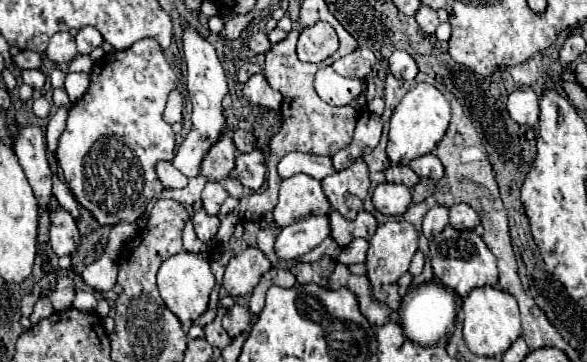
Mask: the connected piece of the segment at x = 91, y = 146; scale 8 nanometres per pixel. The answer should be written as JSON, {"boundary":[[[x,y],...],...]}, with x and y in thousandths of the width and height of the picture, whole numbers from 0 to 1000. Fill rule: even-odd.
{"boundary":[[[247,105],[230,116],[220,138],[186,144],[165,166],[155,193],[155,238],[148,260],[121,293],[114,354],[101,381],[97,448],[131,558],[158,586],[172,624],[230,613],[247,586],[254,552],[278,525],[264,481],[264,448],[295,442],[298,365],[274,315],[281,304],[284,260],[302,238],[302,227],[305,221],[281,166],[274,127],[261,105]]]}

